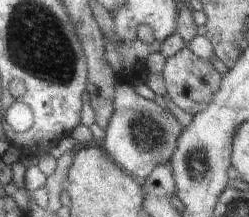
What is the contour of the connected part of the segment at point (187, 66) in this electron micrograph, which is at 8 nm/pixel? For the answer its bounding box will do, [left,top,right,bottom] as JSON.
[162,47,222,116]

